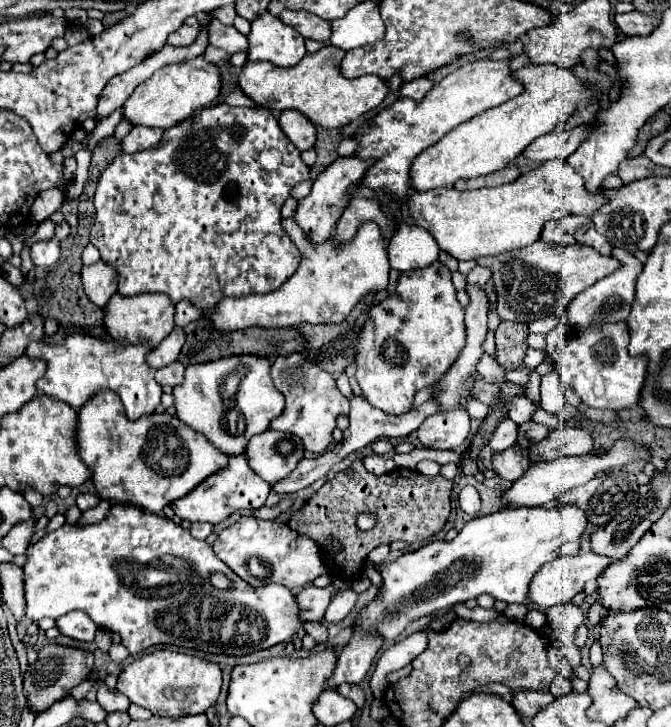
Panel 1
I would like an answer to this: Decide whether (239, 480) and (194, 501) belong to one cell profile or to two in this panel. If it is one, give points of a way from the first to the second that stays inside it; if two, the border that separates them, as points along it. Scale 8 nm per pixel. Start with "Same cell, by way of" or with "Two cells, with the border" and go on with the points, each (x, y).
Same cell, by way of (227, 484), (195, 501)

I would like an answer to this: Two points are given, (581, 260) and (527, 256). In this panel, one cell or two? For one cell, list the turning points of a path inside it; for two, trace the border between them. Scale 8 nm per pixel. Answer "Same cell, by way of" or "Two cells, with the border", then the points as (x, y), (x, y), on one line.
Same cell, by way of (554, 260)

